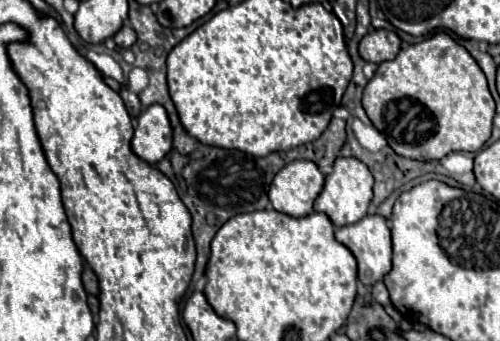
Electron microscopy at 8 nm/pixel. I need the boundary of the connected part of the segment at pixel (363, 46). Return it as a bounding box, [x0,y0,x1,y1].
[360,29,400,63]

